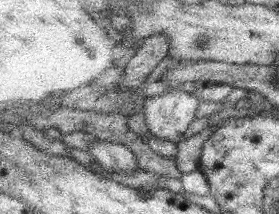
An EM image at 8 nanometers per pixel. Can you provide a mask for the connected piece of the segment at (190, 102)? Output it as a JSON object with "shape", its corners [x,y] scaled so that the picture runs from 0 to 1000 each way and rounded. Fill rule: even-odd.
{"shape":[[[631,411],[516,463],[513,533],[530,612],[581,654],[645,673],[659,617],[706,551],[724,467]]]}

